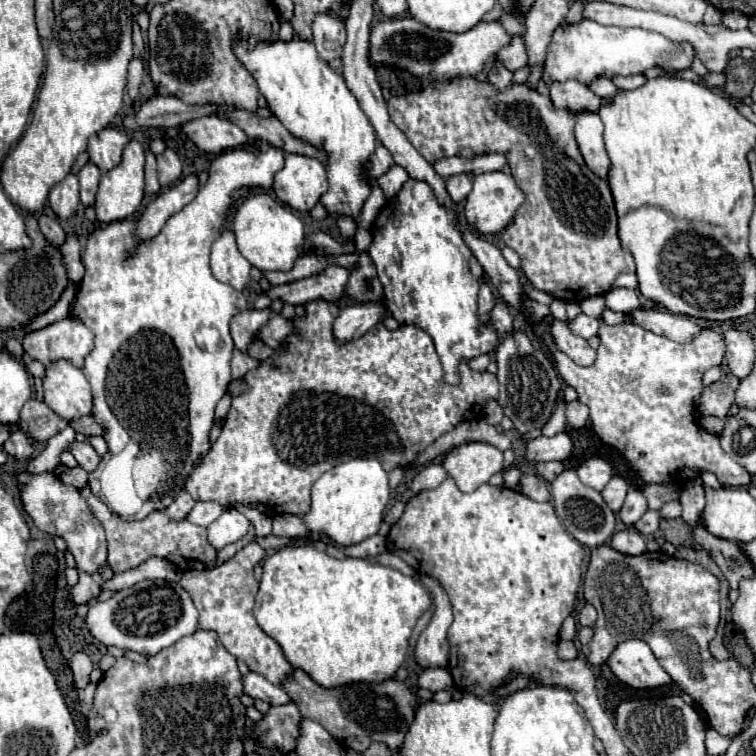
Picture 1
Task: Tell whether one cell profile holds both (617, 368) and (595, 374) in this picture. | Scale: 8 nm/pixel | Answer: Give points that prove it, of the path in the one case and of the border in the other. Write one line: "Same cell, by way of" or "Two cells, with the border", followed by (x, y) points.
Same cell, by way of (606, 371)

